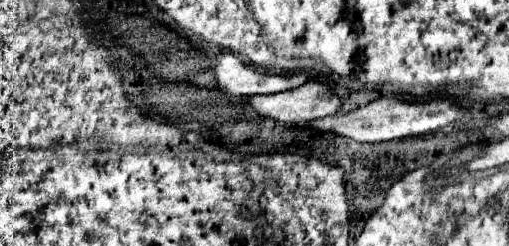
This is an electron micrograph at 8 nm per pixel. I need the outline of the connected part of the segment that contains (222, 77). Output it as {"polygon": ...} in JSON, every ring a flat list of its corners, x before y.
{"polygon":[[233,54,217,56,217,66,213,68,217,86,223,92,233,96,255,96,255,94,273,94,301,86,307,78,299,76,267,76,263,72,251,70]]}

